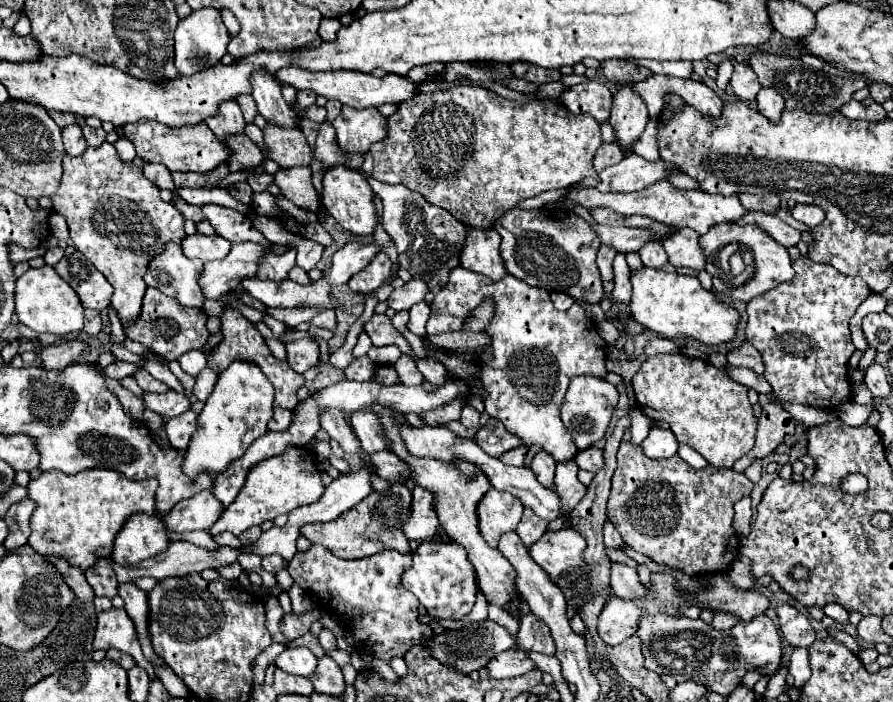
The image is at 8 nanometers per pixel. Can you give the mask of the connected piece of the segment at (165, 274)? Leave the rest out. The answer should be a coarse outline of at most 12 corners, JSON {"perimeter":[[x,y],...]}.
{"perimeter":[[168,243],[144,283],[186,307],[202,307],[202,263]]}

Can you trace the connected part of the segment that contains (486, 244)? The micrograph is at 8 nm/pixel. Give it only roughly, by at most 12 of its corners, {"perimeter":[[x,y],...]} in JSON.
{"perimeter":[[470,229],[460,265],[506,275],[494,229]]}

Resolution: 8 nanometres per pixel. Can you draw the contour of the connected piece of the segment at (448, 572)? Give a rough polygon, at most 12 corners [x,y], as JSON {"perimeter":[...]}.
{"perimeter":[[422,541],[402,585],[434,619],[464,619],[474,567],[458,543]]}

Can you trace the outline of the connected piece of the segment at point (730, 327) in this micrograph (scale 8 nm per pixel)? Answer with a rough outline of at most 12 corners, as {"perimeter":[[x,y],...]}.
{"perimeter":[[632,273],[630,311],[666,339],[718,347],[740,313],[696,277]]}

